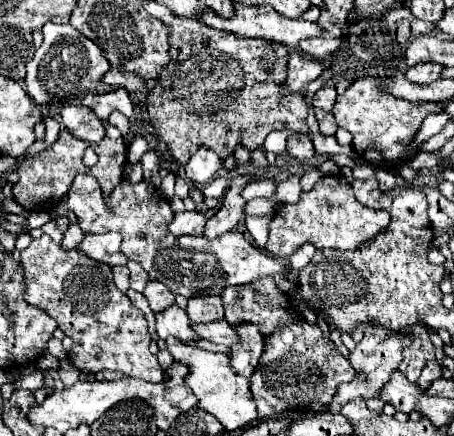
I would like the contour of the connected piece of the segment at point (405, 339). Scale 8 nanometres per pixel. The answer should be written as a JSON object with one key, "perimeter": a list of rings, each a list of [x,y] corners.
{"perimeter":[[[369,324],[365,328],[365,336],[363,340],[357,344],[357,348],[351,352],[349,356],[349,362],[353,364],[353,368],[357,372],[361,372],[361,376],[357,376],[353,382],[349,384],[341,384],[339,390],[337,390],[337,398],[333,398],[333,402],[327,406],[327,412],[331,414],[339,414],[341,412],[341,406],[353,398],[363,398],[363,400],[369,400],[369,398],[377,398],[377,390],[381,390],[381,386],[389,380],[389,374],[393,370],[397,370],[397,366],[401,364],[401,352],[405,346],[411,344],[411,338],[409,334],[401,334],[397,330],[391,330],[391,328],[385,328],[385,326],[379,326],[379,324]]]}

